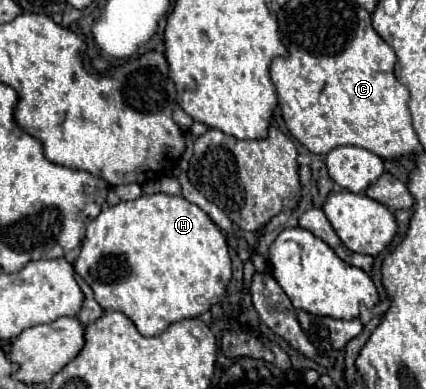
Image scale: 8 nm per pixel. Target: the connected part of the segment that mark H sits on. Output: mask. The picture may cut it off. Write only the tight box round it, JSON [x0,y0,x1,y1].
[75,194,231,336]

